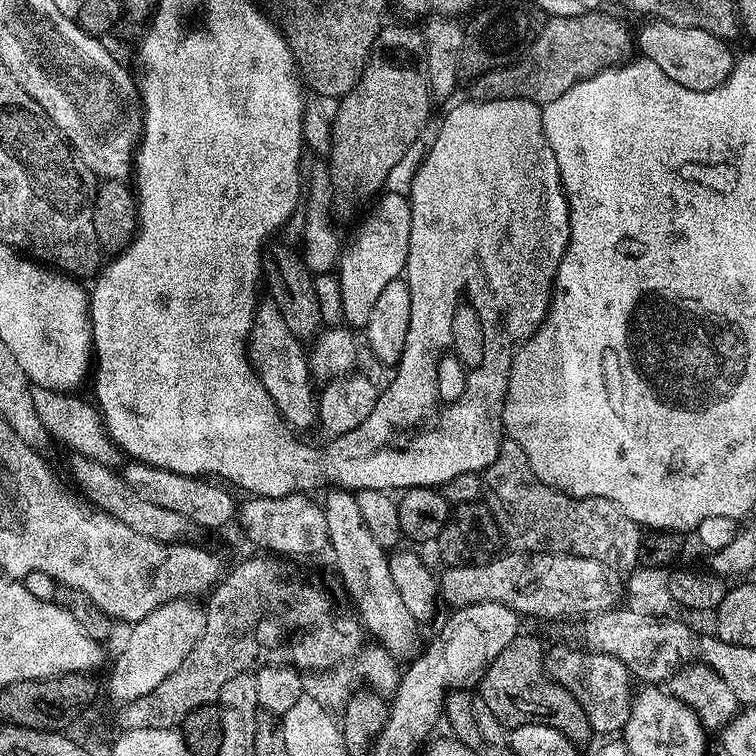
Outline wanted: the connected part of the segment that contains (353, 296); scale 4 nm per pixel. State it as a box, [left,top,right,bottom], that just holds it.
[339,191,412,330]

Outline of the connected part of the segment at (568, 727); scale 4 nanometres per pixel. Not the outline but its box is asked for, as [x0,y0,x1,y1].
[478,634,594,746]

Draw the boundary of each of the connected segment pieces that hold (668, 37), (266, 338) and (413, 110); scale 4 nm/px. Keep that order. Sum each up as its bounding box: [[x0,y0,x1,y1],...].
[[634,19,734,92],[248,298,318,429],[326,23,434,208]]

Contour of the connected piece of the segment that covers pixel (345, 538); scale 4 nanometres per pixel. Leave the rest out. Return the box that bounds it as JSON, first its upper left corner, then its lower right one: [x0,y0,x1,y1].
[322,490,418,658]

